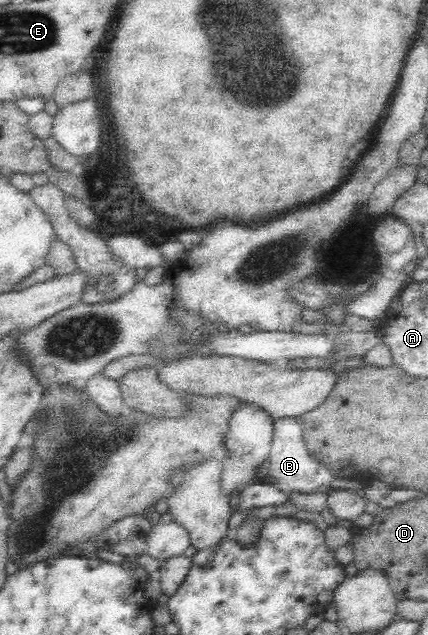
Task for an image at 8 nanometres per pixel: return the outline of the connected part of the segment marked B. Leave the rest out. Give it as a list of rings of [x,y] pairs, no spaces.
[[[282,417],[274,420],[274,433],[272,437],[271,449],[269,453],[269,467],[267,467],[267,476],[269,484],[275,489],[289,495],[291,493],[313,493],[317,492],[319,487],[328,487],[330,490],[344,489],[351,493],[365,498],[365,483],[357,479],[348,479],[348,477],[338,477],[329,469],[321,466],[309,454],[305,443],[302,441],[300,421],[297,417]]]

